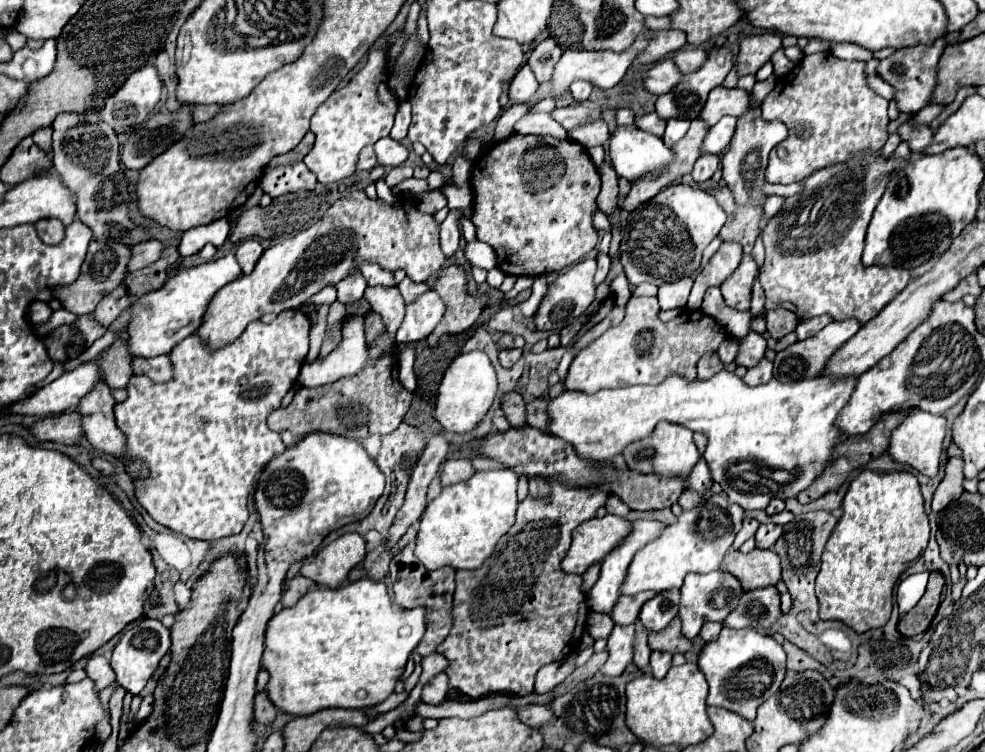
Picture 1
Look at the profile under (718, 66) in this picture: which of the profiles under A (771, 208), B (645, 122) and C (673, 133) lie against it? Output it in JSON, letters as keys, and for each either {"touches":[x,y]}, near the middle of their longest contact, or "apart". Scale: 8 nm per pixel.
{"A":"apart","B":{"touches":[660,117]},"C":{"touches":[678,118]}}

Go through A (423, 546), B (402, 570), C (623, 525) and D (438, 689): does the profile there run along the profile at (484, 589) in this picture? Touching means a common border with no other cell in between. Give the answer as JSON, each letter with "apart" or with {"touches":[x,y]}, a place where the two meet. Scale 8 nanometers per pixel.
{"A":{"touches":[495,546]},"B":{"touches":[452,612]},"C":{"touches":[569,548]},"D":{"touches":[448,679]}}

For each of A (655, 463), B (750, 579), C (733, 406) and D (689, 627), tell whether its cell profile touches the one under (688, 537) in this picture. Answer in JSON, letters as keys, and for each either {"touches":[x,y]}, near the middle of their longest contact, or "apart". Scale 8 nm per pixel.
{"A":"apart","B":{"touches":[723,558]},"C":{"touches":[732,502]},"D":{"touches":[697,572]}}

